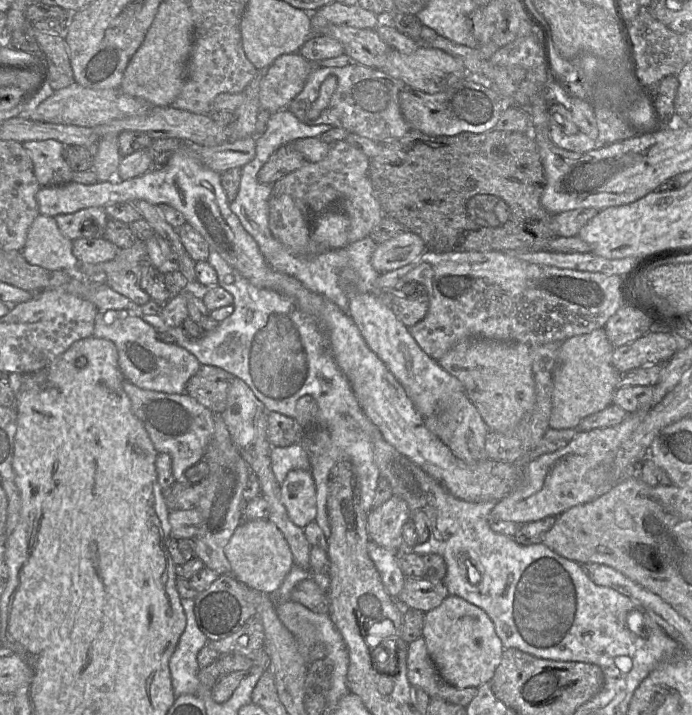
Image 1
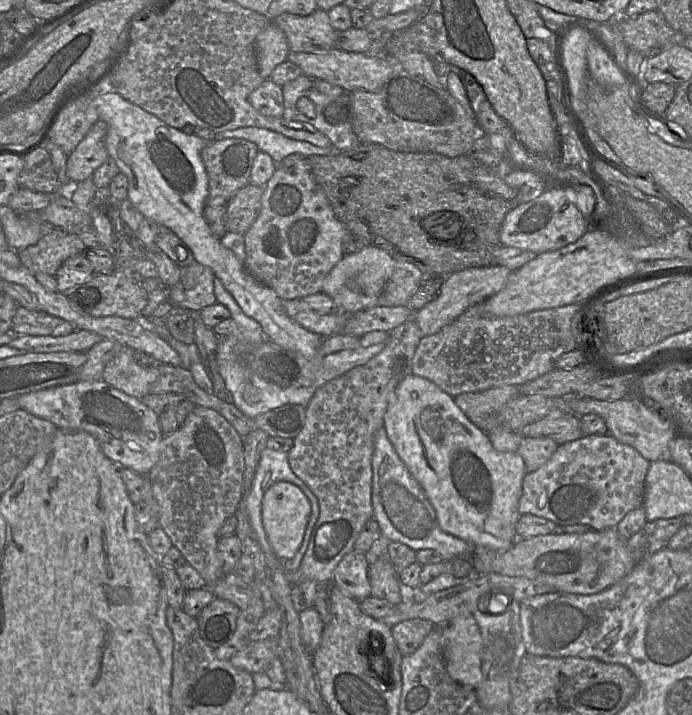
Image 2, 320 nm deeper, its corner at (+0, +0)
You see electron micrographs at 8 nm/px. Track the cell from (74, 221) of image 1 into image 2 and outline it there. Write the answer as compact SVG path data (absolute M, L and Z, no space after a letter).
M49 228L36 244L18 250L18 258L33 274L42 272L55 276L66 259L86 248L78 233Z

